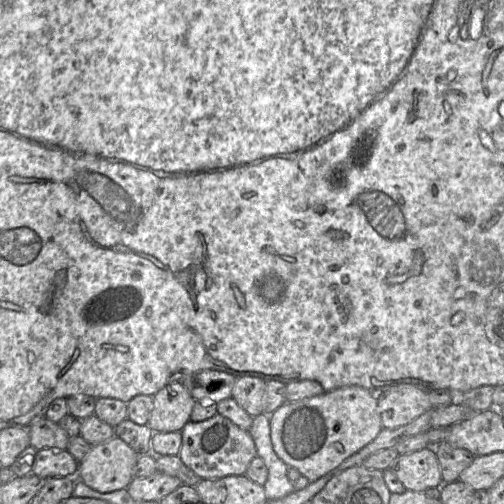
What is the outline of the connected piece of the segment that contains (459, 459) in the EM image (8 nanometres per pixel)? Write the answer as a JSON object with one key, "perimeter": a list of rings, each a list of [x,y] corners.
{"perimeter":[[[447,442],[438,444],[435,448],[443,483],[459,480],[459,476],[474,460],[475,456],[462,448],[453,447]]]}

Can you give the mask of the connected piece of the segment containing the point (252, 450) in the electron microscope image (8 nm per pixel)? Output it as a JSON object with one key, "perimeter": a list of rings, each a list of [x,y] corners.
{"perimeter":[[[220,414],[201,422],[188,421],[181,430],[182,443],[178,456],[201,480],[245,475],[251,460],[257,456],[255,443],[245,431]]]}

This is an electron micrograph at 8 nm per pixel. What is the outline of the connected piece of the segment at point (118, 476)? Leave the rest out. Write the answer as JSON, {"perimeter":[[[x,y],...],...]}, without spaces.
{"perimeter":[[[119,437],[92,445],[79,462],[75,477],[90,488],[109,493],[128,487],[139,455]]]}

